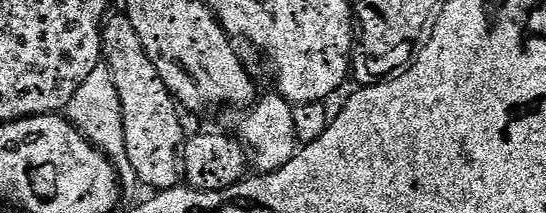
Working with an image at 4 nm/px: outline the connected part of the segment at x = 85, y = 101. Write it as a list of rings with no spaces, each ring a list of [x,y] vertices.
[[[100,63],[98,67],[86,77],[86,82],[78,86],[74,98],[70,98],[66,109],[66,119],[83,134],[90,143],[104,153],[112,165],[116,167],[117,177],[125,189],[137,187],[136,171],[130,166],[130,158],[126,154],[126,138],[122,126],[122,102],[118,98],[118,86],[114,86],[114,78],[110,74],[108,65]]]

